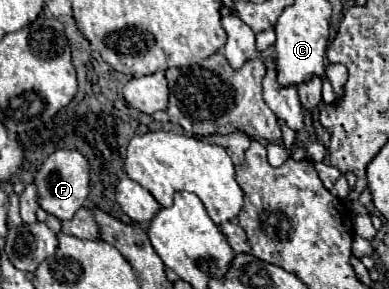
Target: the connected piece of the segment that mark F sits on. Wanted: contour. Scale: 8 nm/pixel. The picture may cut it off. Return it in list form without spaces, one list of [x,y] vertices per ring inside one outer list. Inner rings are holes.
[[[59,149],[51,153],[41,169],[35,175],[35,185],[39,187],[39,205],[45,209],[49,215],[55,215],[61,221],[73,219],[77,209],[83,207],[85,197],[89,193],[89,165],[87,159],[79,151],[69,151],[69,149]]]

